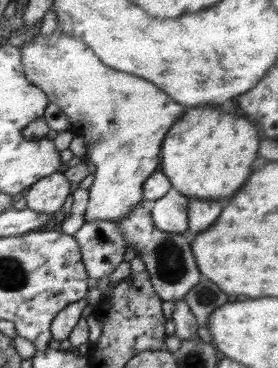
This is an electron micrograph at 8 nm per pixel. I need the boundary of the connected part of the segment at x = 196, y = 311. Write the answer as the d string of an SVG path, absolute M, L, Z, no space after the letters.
M205 276L199 279L198 285L191 289L183 298L198 322L198 337L206 344L212 343L206 324L211 313L220 306L223 306L227 296L217 288L217 284L209 282Z

